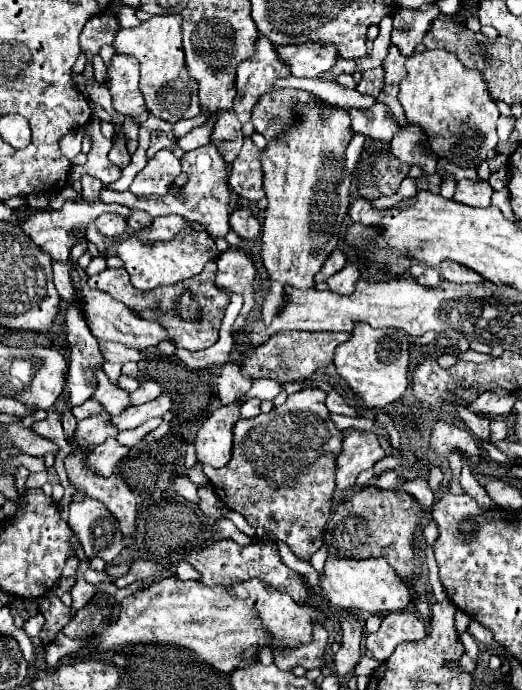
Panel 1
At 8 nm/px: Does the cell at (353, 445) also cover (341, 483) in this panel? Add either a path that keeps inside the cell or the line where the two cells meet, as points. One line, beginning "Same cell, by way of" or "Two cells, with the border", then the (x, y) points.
Same cell, by way of (353, 464)

